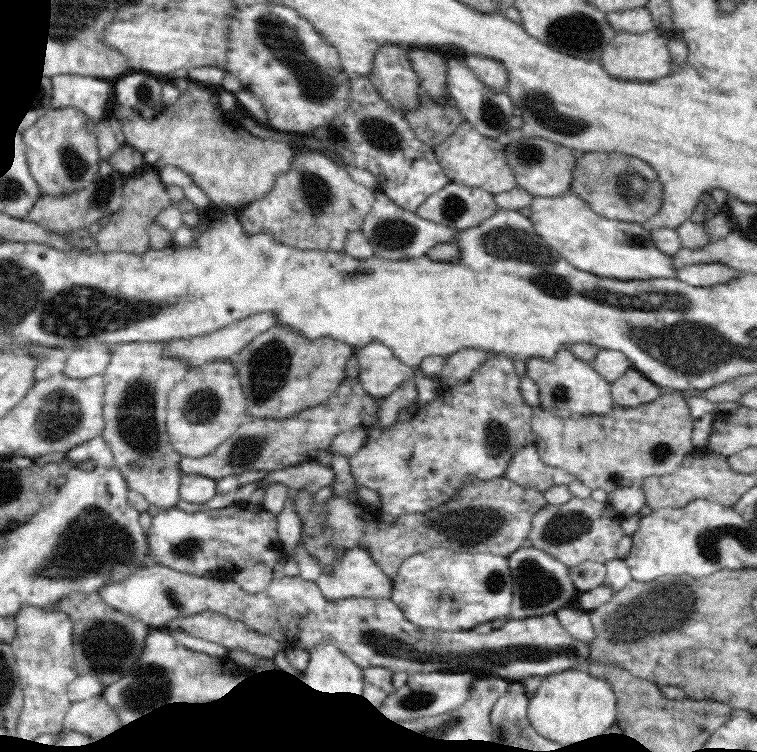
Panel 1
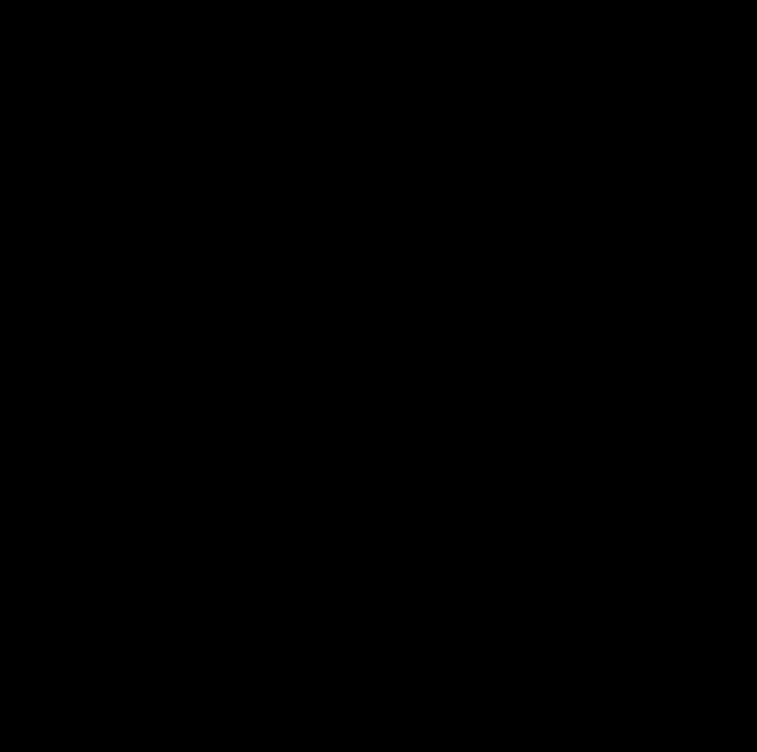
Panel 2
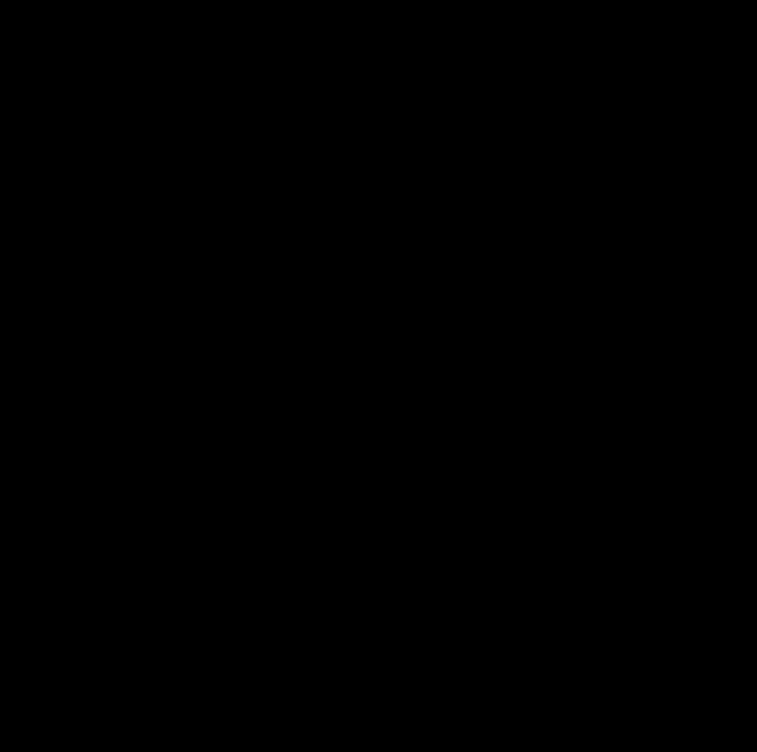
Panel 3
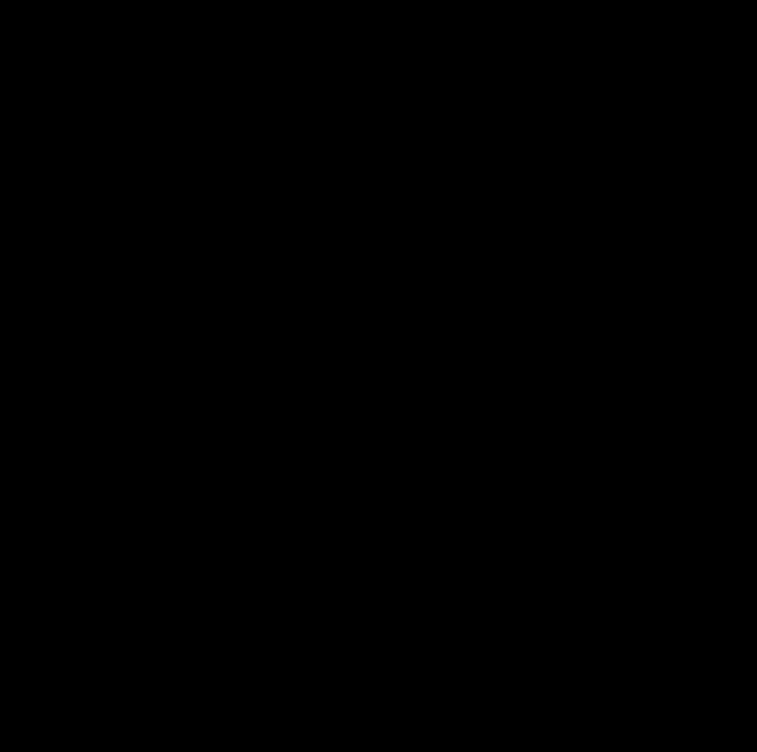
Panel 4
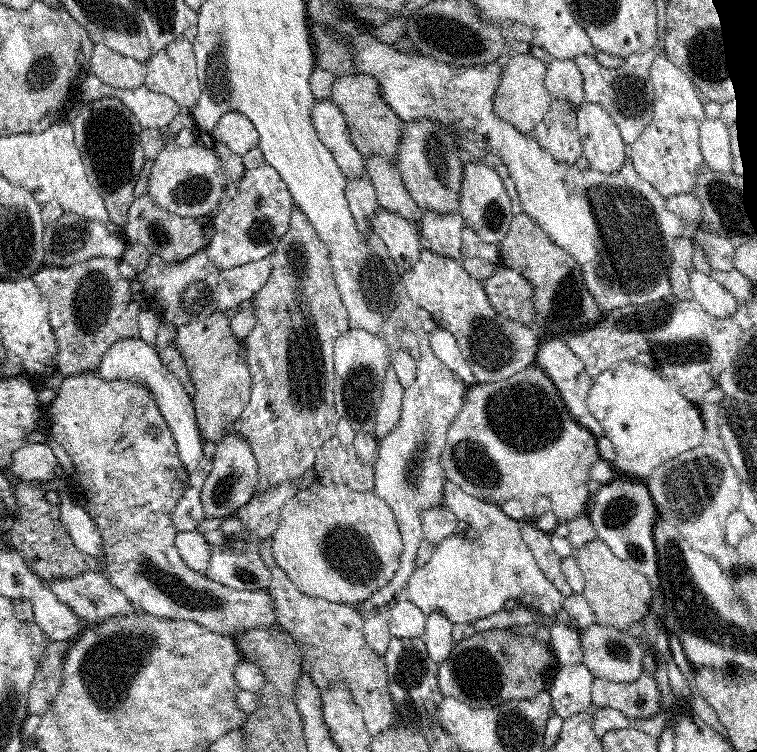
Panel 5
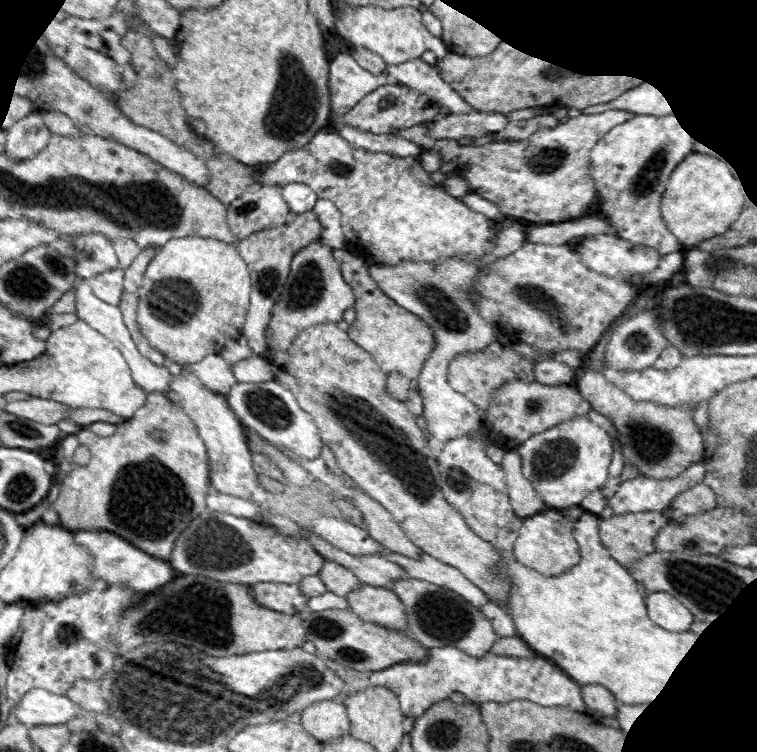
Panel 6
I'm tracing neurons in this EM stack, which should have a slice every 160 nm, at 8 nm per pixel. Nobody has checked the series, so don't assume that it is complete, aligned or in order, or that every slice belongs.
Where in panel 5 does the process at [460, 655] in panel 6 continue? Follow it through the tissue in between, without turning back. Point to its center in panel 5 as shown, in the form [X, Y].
[621, 232]

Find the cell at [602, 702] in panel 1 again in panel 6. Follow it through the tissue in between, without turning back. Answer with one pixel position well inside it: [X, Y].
[702, 197]

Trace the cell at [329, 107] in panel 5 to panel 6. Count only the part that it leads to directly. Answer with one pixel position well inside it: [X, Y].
[426, 568]

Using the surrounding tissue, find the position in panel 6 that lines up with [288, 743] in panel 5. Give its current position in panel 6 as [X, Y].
[124, 90]

